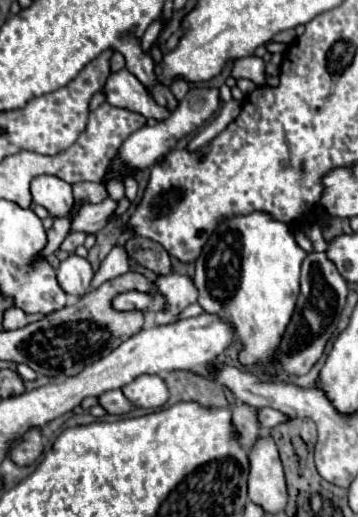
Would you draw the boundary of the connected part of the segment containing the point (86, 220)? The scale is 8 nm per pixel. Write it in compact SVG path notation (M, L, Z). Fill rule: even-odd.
M109 197L99 205L81 207L79 211L75 211L75 215L71 219L71 233L77 233L77 231L97 233L99 229L103 229L107 225L107 221L113 215L115 207L117 207L117 203Z

